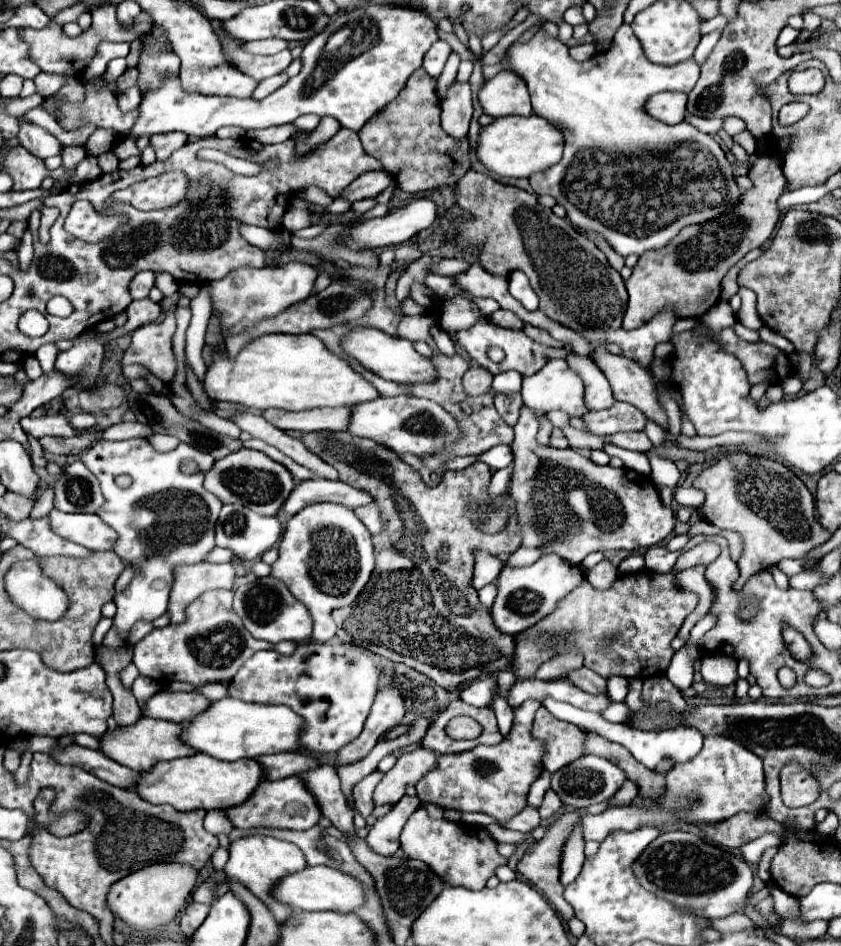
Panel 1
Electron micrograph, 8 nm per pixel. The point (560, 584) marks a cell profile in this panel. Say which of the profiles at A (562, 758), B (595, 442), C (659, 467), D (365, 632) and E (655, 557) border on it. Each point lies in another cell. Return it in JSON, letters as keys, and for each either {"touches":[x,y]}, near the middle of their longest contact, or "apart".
{"A":"apart","B":"apart","C":"apart","D":{"touches":[497,626]},"E":"apart"}

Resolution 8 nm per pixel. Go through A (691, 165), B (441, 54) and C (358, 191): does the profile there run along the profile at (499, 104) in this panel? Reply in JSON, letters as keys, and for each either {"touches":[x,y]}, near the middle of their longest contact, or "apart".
{"A":{"touches":[525,85]},"B":"apart","C":"apart"}

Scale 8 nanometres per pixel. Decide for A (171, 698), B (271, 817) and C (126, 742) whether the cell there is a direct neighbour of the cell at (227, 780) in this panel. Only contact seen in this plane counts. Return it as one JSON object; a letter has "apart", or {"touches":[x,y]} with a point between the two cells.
{"A":"apart","B":{"touches":[247,798]},"C":{"touches":[166,760]}}

